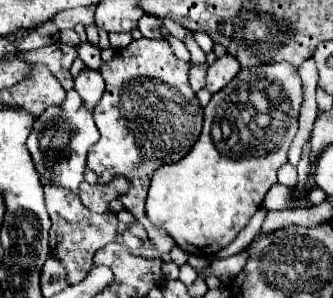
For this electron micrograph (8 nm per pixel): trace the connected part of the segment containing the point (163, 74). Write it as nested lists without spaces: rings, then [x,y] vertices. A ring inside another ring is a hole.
[[[141,37],[139,41],[131,41],[125,49],[115,51],[111,61],[103,61],[99,73],[105,79],[105,93],[103,93],[99,105],[95,107],[93,117],[95,117],[95,125],[97,125],[99,133],[101,133],[101,139],[91,147],[91,153],[87,157],[87,167],[101,177],[101,183],[111,181],[111,177],[115,177],[115,175],[123,175],[133,183],[133,187],[129,189],[127,195],[121,197],[121,201],[123,201],[125,209],[131,211],[133,217],[147,229],[149,241],[155,247],[155,251],[165,255],[171,251],[173,241],[165,233],[161,233],[161,229],[155,229],[147,221],[145,199],[147,199],[147,189],[149,189],[153,171],[159,169],[161,165],[183,159],[201,135],[203,109],[201,109],[195,93],[189,87],[189,63],[175,57],[169,41]]]

